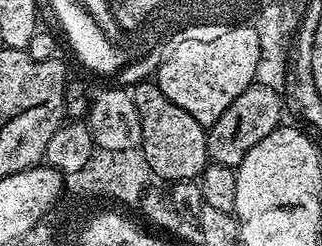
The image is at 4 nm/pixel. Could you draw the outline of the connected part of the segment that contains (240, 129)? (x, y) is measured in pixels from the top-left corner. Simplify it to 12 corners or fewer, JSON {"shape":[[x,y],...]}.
{"shape":[[252,83],[211,127],[208,160],[237,169],[284,122],[278,90]]}

